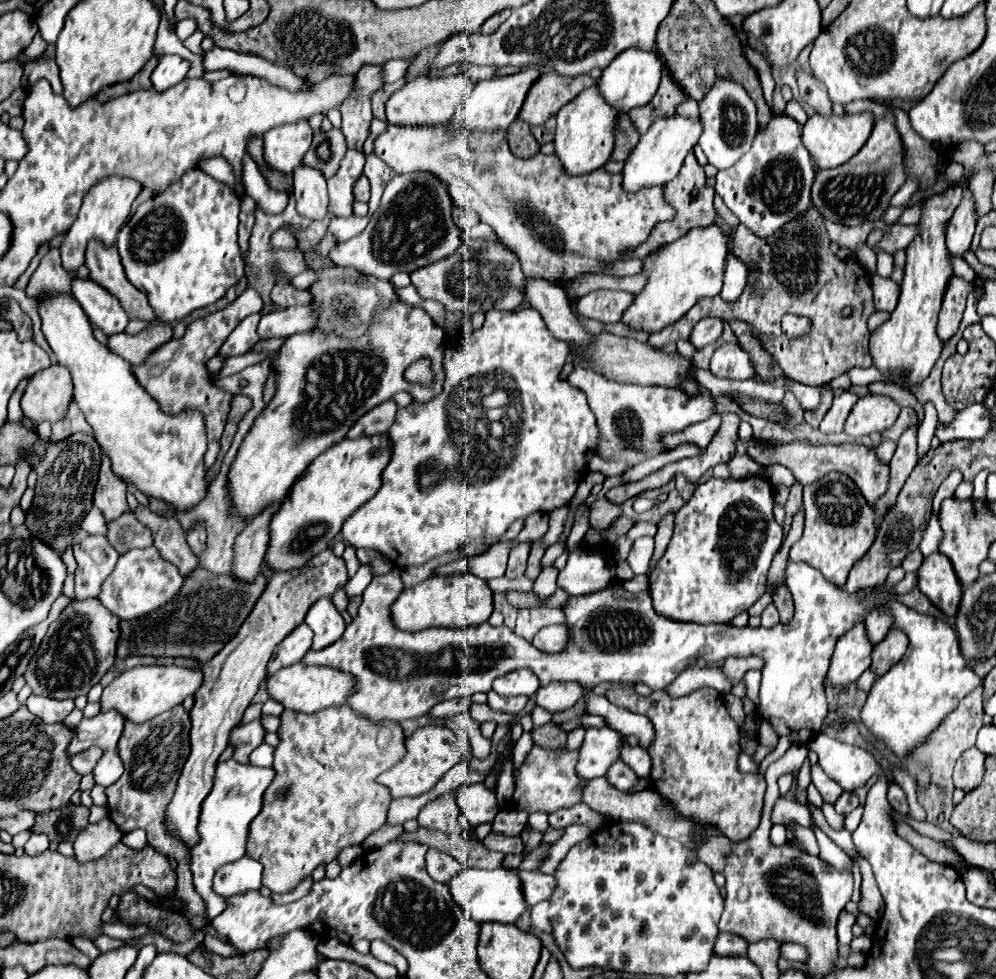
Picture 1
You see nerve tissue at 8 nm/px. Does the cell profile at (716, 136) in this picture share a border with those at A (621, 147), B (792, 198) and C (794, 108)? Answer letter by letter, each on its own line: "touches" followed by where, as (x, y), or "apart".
A: apart
B: touches (743, 155)
C: apart

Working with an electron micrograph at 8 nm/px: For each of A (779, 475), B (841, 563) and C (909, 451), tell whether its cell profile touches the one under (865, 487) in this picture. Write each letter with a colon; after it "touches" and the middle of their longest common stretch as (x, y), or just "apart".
A: touches (783, 466)
B: touches (849, 478)
C: touches (887, 485)

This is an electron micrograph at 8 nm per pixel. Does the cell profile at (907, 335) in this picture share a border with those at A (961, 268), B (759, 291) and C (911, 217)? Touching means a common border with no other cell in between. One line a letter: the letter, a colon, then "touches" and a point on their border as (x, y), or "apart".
A: touches (952, 266)
B: touches (869, 349)
C: touches (920, 212)

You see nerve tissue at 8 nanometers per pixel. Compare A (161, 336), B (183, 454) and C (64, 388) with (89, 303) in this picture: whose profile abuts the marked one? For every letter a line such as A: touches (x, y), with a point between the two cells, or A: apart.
A: touches (116, 334)
B: touches (82, 310)
C: apart

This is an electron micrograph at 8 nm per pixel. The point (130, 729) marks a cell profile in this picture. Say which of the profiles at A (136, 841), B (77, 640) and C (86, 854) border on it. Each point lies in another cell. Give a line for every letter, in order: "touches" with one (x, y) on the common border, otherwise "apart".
A: touches (140, 829)
B: apart
C: touches (115, 825)

